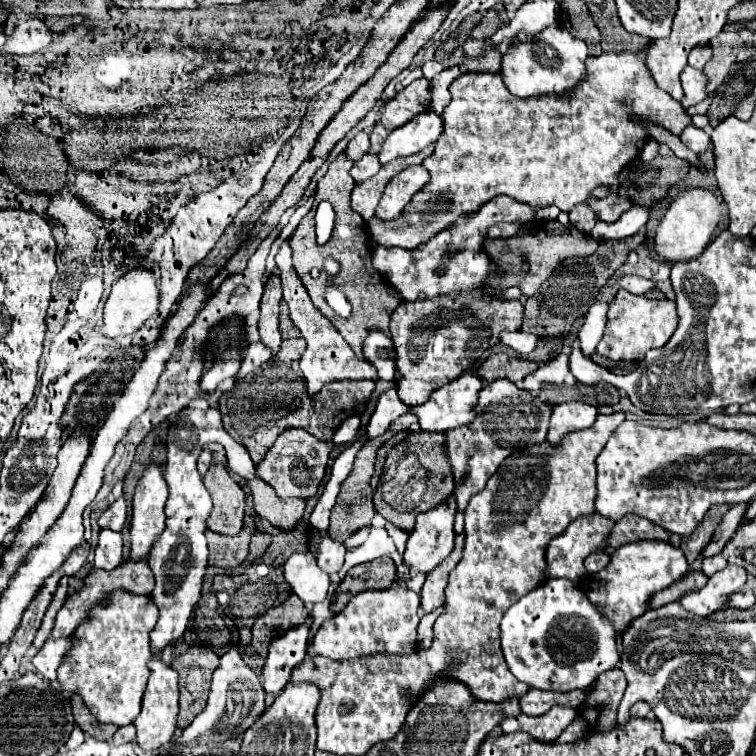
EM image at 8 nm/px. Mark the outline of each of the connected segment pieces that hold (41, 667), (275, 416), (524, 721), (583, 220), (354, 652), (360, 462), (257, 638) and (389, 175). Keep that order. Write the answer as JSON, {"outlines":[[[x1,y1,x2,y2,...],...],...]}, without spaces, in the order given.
{"outlines":[[[47,639,41,651,33,657,33,667,49,681,57,679,55,671,63,661,63,655,67,653,71,645,67,645,67,639]],[[301,337,285,339,281,343,281,351,271,357,263,369,251,373,247,381,235,383,235,387,223,393,219,399,223,425,235,441,249,449,249,455,255,463,263,461,277,437,289,427,307,429,317,439,329,439,329,433,333,433,347,417,351,417,351,413,355,413,355,403,367,397,367,381,329,383,323,387,323,393,309,397,299,369,299,359,303,357,305,347,307,345]],[[555,707,549,709,545,715,539,717,529,717,529,715,519,715,519,717,505,717,501,721,503,733,517,733,523,731,531,735,535,741,553,741,561,735,561,731,577,717,577,711,571,707]],[[583,203,583,205,575,205,575,209,569,211,569,219,571,219,571,223,573,223,577,229,581,229,581,231,585,231,585,233,591,233,591,229,593,229,595,223,597,223,595,213,593,213,585,203]],[[389,587,385,591,363,591,355,595,343,613,325,619,307,647,311,656,328,656,336,661,353,657,383,655,411,655,417,649,419,595,407,587]],[[379,438,372,439,357,453,347,479,341,483,341,491,337,495,337,503,335,503,333,511,331,511,331,525,327,529,327,537,329,539,333,539,333,541,345,541,355,531,359,531,361,527,365,527,365,525,371,523,371,519,375,515,375,507,373,504,374,491,370,486,370,481,374,475,377,451,381,445,382,441]],[[291,593,287,601,283,601,277,607,271,607,267,613,255,619,253,625,253,647,261,657,267,657,269,641,275,637,281,637,285,631,289,631,295,625,301,625,303,619,307,619,307,609,303,601]],[[429,145,427,149,423,149,423,153,417,153,415,157,407,157,407,159,399,159,399,161,391,161,391,165,385,165,381,167,381,171,363,181,363,183,357,183,351,191,351,207,365,219,369,221,371,215,375,215,375,207,383,195,383,189,385,185,399,173,403,171,405,167,409,165,419,165,427,155,433,153,433,145]]]}

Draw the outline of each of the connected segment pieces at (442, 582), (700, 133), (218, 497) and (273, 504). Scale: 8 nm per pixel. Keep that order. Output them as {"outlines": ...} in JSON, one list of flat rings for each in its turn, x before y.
{"outlines":[[[457,513,455,515,455,549,443,561,443,565,439,565,439,569,435,569,435,571,431,571,427,575,427,579,423,583,423,589,421,589,421,611,423,613,431,613,435,609,435,605,443,605,445,603,447,577,455,569,455,565,459,563,461,553,463,553,463,545,465,545,463,513]],[[687,125,679,137,681,137,683,145,687,145,687,147,689,147,691,151,695,151,695,153,705,151,705,149,709,147,709,143,711,143,709,135,707,135,703,129,695,127,695,125]],[[213,465,203,483,213,499,213,513,207,521,211,531,225,535,237,535,243,529,245,519,245,493,235,483,225,465]],[[257,477,249,479,249,487,253,491,257,515,267,519,277,529,291,531,301,521,303,509,305,509,303,499,295,499,295,501,287,501,287,503,279,501,275,491,267,483,259,481]]]}

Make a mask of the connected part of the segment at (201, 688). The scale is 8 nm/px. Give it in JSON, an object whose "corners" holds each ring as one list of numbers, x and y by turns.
{"corners":[[189,647,179,655,171,667,179,673,179,721,177,725,187,727,195,715,199,715,207,703,209,683,219,657,209,647]]}

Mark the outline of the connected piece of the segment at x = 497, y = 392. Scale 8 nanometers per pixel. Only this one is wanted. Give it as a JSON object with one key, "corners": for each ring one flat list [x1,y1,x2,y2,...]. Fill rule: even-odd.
{"corners":[[507,379,485,383,479,393,473,423,445,433,445,455,455,479,455,501,459,511,467,509,471,495,483,489,487,479,497,471,505,457,509,457,513,451,523,449,523,445,539,445,545,441,551,413,553,405,543,403,533,393,519,389]]}

